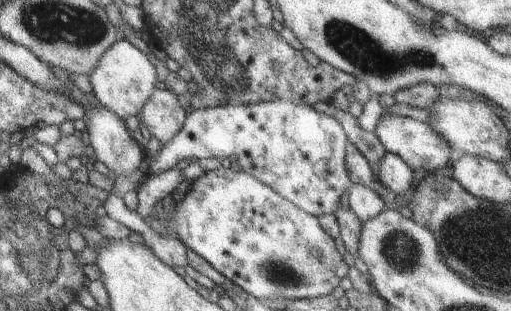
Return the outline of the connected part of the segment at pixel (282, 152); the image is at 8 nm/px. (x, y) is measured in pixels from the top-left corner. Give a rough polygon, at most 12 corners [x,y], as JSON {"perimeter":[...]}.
{"perimeter":[[194,108],[149,175],[215,157],[317,218],[351,186],[339,118]]}

